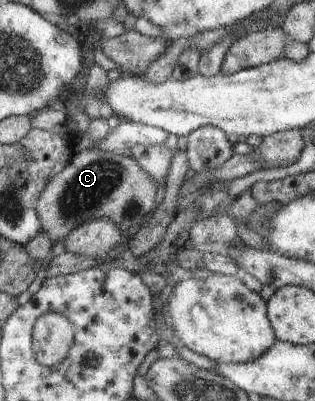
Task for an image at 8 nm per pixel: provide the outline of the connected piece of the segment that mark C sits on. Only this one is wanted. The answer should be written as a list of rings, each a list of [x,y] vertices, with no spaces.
[[[94,147],[86,148],[75,154],[70,165],[43,191],[38,202],[42,230],[49,235],[52,243],[63,242],[78,226],[95,219],[108,218],[125,234],[125,229],[141,225],[145,215],[151,213],[155,189],[154,180],[139,168],[132,157],[96,150]]]

